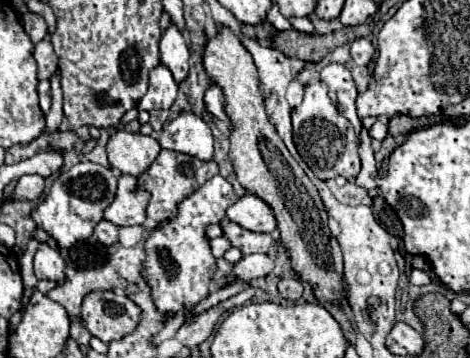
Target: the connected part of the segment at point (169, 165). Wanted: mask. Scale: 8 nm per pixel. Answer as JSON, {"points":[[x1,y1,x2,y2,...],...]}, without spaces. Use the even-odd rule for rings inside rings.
{"points":[[161,149,157,159,153,161,153,165,139,177,139,185,145,187,153,195,153,199,147,207,147,217,151,217,155,221,167,221,167,219,175,217,179,203,183,199,187,199,191,193,195,193,205,181,209,181,217,173,219,173,219,169,217,169,215,161,203,163,203,161,199,161,191,155,185,155,185,153]]}

